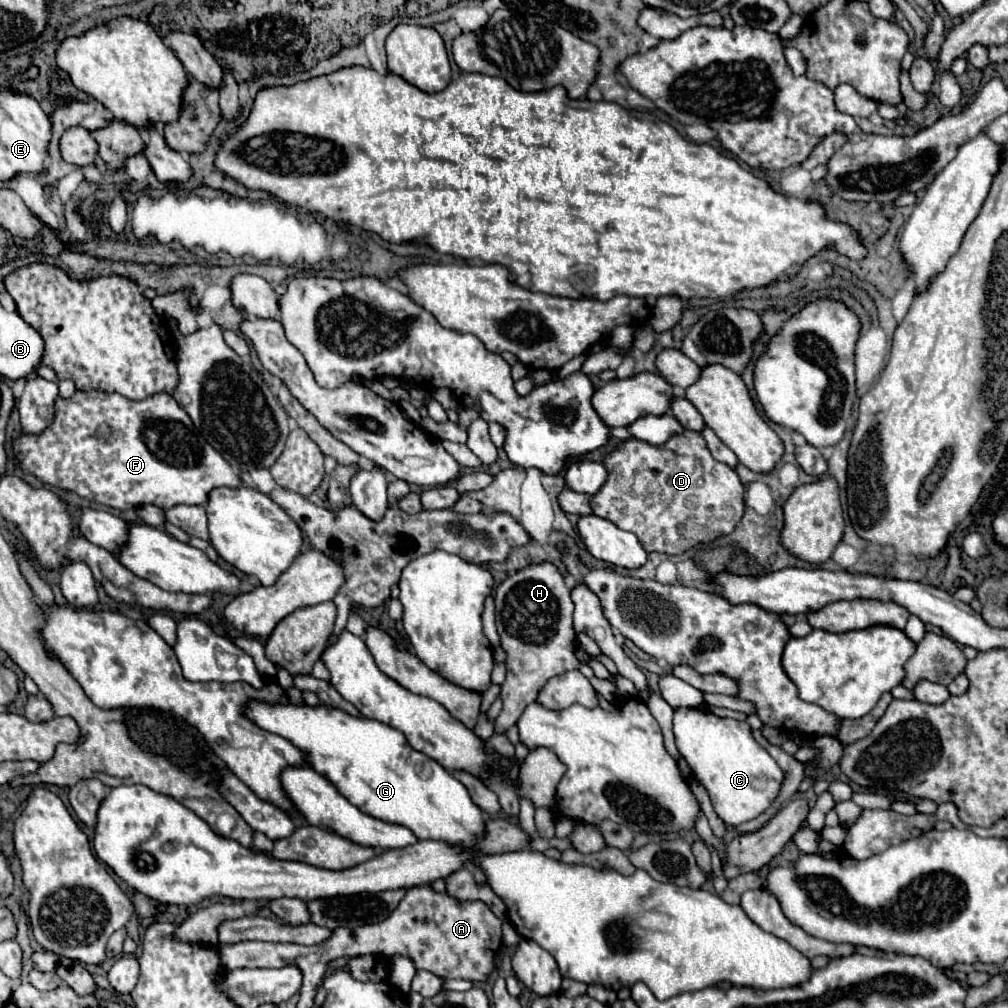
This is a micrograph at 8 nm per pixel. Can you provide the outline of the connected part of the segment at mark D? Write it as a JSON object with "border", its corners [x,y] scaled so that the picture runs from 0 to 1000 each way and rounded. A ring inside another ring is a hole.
{"border":[[[689,428],[670,432],[656,443],[624,436],[600,455],[600,463],[604,473],[586,493],[588,509],[630,529],[644,549],[680,549],[693,539],[725,529],[737,513],[739,483],[733,471],[723,461],[709,457],[699,436]]]}

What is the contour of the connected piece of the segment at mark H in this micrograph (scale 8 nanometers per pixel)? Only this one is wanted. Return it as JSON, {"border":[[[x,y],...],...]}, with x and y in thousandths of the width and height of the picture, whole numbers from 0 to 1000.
{"border":[[[549,559],[525,561],[503,572],[491,586],[491,602],[493,628],[497,632],[497,642],[503,648],[503,674],[497,680],[499,705],[491,713],[491,727],[503,727],[547,672],[566,664],[574,664],[580,672],[588,672],[588,666],[570,652],[572,630],[566,616],[568,598],[557,568]]]}

